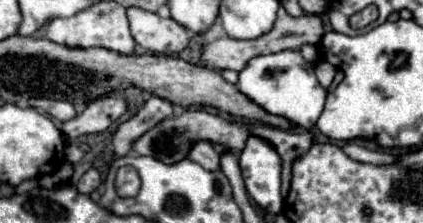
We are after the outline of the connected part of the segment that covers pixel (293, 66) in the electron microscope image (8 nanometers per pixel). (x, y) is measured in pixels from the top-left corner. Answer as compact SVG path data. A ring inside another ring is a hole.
M279 51L273 55L261 55L251 59L249 65L239 73L237 87L265 111L287 117L303 129L315 127L327 97L327 91L319 85L315 77L313 63L305 61L299 51Z

